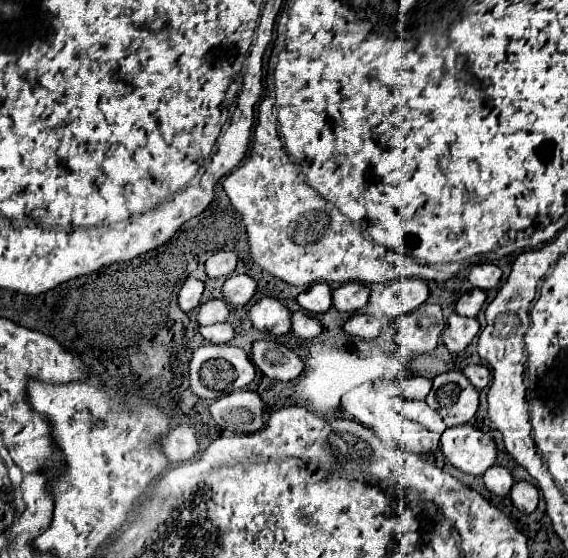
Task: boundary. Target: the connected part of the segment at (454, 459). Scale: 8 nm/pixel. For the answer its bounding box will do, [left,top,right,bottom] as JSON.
[441,424,497,476]

